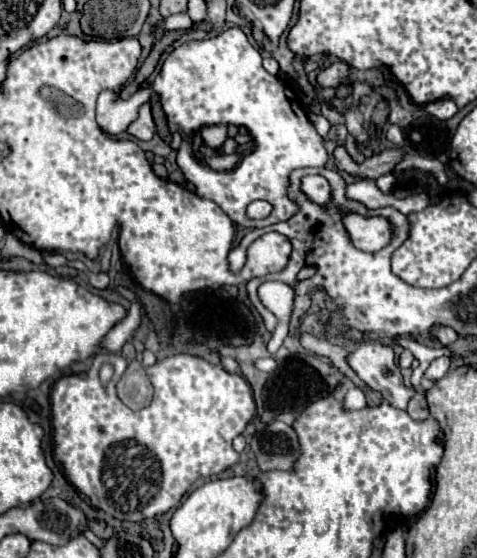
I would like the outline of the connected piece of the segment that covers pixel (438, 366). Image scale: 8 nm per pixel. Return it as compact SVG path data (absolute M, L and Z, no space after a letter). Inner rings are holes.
M440 356L440 358L436 358L430 366L428 366L428 370L424 372L424 378L426 380L440 380L446 372L448 372L448 368L450 368L450 358L448 356Z

